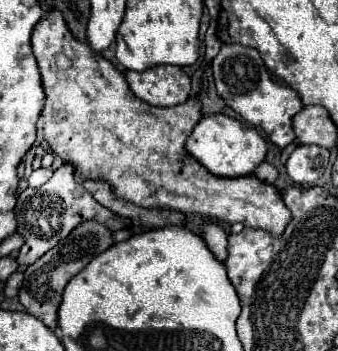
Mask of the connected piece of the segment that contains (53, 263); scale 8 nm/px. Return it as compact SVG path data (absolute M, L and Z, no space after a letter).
M83 222L65 240L61 240L61 244L57 244L55 248L45 252L45 256L41 256L35 264L27 266L25 282L19 290L19 302L25 306L25 310L29 314L39 318L45 326L55 328L57 326L57 308L61 304L63 288L77 272L81 272L97 254L105 252L111 244L113 244L111 232L105 226L101 226L97 222Z

